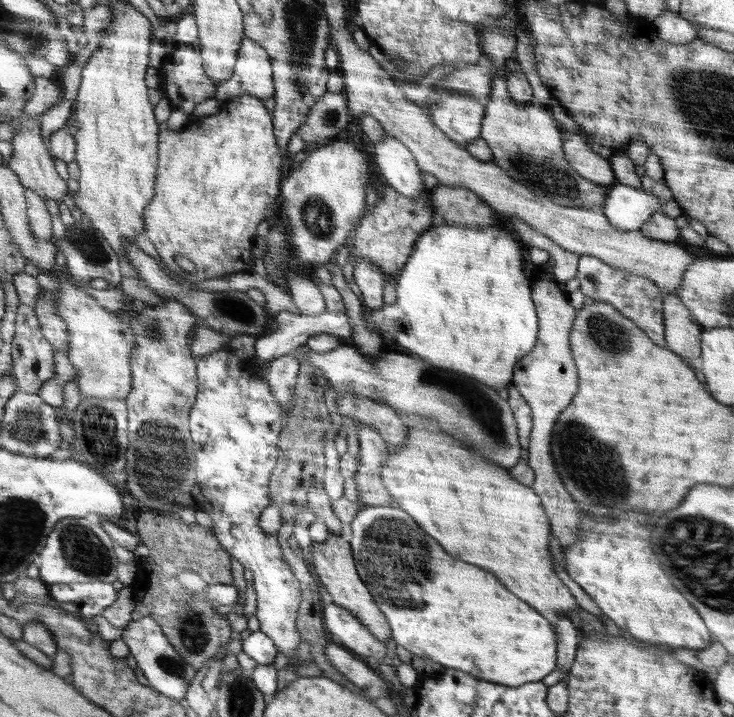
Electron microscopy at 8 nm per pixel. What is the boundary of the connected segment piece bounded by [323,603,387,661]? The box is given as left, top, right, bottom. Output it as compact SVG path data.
M327 604L323 610L323 623L332 643L349 649L359 658L382 660L387 655L386 645L380 642L349 610L337 604Z

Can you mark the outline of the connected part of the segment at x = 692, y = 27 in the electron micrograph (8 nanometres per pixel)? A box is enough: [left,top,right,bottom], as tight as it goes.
[652,6,697,44]

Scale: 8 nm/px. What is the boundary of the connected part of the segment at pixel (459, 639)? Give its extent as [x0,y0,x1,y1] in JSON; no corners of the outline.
[349,504,556,686]

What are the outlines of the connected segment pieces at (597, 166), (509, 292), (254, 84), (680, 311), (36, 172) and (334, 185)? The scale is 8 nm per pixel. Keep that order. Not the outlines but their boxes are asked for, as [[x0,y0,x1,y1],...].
[[563,135,615,187],[363,220,539,390],[214,37,274,103],[663,293,702,362],[8,113,70,201],[280,138,370,268]]

